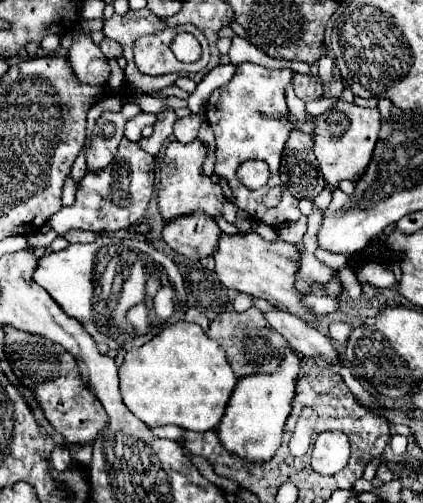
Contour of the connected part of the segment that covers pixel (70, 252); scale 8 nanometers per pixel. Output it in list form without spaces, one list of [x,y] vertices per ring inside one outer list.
[[[99,237],[95,243],[89,245],[81,245],[81,243],[73,243],[63,251],[57,253],[49,253],[47,257],[39,259],[39,265],[33,273],[33,279],[47,289],[47,293],[59,303],[59,307],[63,307],[63,311],[71,317],[75,317],[95,339],[95,329],[99,327],[95,323],[95,315],[93,315],[93,305],[95,305],[95,283],[99,283],[99,273],[103,271],[103,265],[99,265],[99,251],[101,249],[109,249],[113,251],[113,237]]]

